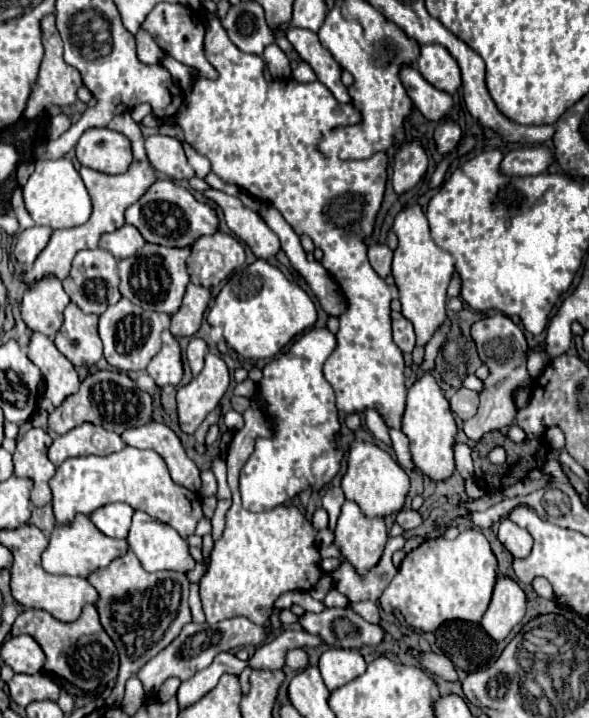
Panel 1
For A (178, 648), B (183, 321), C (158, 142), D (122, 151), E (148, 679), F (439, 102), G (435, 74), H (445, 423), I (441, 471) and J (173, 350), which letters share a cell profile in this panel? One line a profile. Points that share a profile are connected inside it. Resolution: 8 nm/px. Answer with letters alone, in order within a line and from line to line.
A E
B
C
D
F
G
H I
J

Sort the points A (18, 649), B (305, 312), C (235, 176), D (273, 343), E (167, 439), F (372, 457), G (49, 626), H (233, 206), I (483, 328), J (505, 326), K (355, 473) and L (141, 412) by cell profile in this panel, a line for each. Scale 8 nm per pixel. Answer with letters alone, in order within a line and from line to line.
A
B D
C
E
F K
G
H
I J
L

